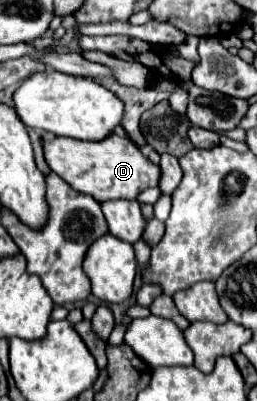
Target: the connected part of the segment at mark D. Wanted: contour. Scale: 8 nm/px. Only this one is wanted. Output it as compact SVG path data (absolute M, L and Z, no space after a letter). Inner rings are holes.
M113 130L113 134L109 134L109 138L103 138L101 142L77 142L73 138L55 136L53 140L43 142L43 152L49 168L55 174L59 174L71 188L81 194L93 196L97 202L115 198L135 200L141 190L157 186L161 178L159 166L149 162L129 140L129 136L119 130Z

